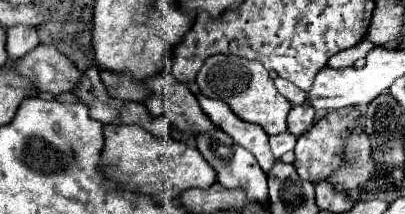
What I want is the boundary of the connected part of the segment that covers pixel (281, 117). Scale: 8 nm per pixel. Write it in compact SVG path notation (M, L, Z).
M212 55L196 73L196 83L202 95L226 101L240 119L258 123L268 135L286 131L286 115L292 109L292 105L286 97L278 93L272 77L258 61L248 61L236 55Z

